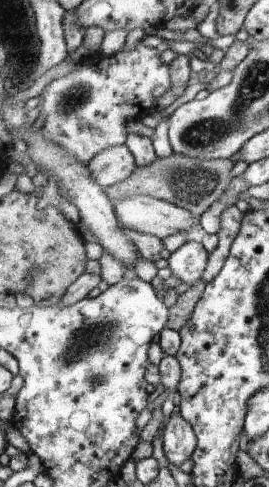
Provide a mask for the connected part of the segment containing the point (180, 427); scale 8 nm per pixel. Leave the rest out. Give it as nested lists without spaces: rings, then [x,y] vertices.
[[[173,414],[164,427],[163,445],[169,463],[179,467],[192,459],[198,446],[196,430],[182,414]]]

